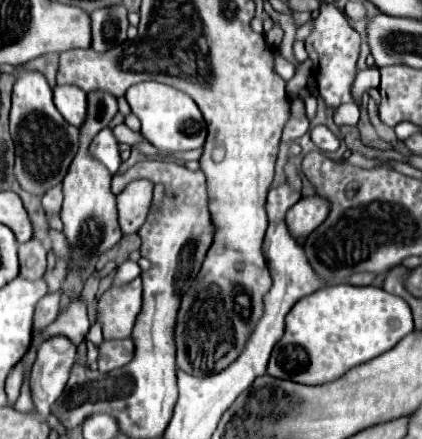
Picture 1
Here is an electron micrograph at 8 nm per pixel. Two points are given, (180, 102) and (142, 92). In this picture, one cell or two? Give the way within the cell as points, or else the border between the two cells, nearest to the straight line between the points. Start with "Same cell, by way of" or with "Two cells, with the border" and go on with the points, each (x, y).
Same cell, by way of (161, 98)

